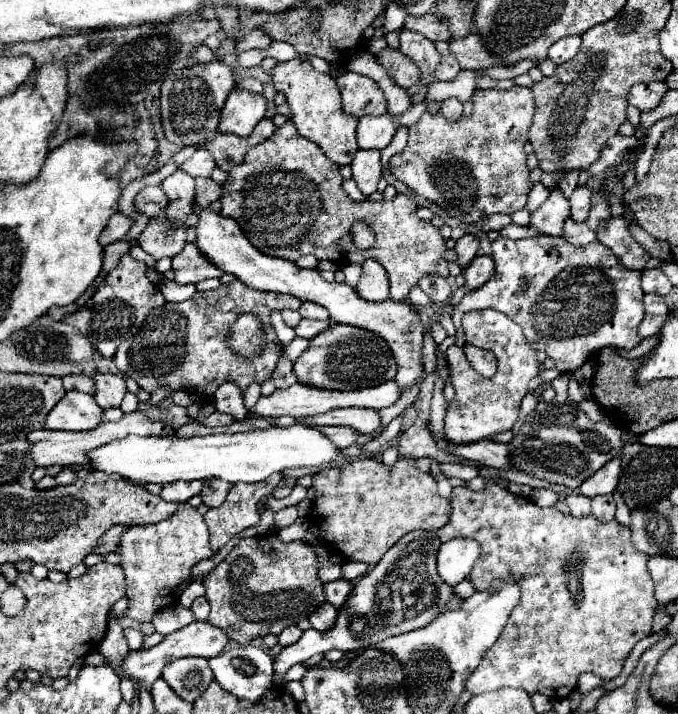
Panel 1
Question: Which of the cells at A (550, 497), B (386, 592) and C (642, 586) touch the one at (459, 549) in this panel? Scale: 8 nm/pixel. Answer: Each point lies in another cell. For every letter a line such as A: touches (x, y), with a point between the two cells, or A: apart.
A: apart
B: touches (437, 570)
C: touches (471, 539)

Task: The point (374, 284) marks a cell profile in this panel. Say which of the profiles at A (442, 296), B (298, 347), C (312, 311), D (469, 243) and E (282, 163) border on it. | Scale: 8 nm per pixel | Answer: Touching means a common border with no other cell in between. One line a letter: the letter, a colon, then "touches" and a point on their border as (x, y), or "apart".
A: apart
B: apart
C: apart
D: apart
E: touches (383, 269)

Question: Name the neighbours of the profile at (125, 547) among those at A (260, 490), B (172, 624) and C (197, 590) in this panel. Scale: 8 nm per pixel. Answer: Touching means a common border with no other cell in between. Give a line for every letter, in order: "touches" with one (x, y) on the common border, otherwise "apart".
A: touches (208, 534)
B: touches (162, 609)
C: touches (182, 591)

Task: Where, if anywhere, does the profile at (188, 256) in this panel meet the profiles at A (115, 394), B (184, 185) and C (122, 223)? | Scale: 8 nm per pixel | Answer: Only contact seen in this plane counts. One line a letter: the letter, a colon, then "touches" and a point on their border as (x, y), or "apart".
A: apart
B: touches (180, 251)
C: apart

